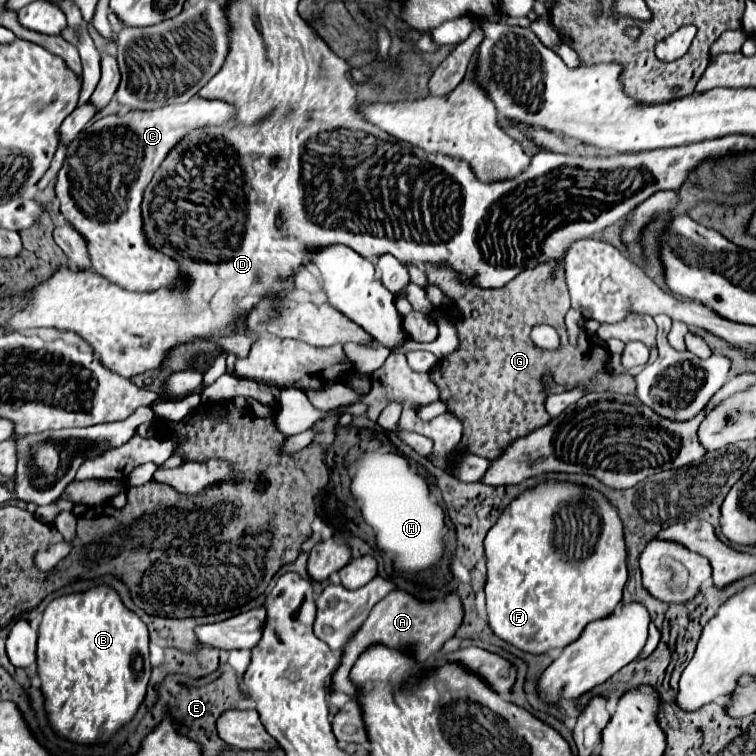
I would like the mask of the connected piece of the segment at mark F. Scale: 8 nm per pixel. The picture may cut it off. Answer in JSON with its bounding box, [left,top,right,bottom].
[485,482,627,654]

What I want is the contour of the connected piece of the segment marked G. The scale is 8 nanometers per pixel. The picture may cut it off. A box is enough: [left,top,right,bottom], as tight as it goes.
[427,264,635,460]

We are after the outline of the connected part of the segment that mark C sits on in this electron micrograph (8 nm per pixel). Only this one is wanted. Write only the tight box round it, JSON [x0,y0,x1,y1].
[55,98,233,292]

